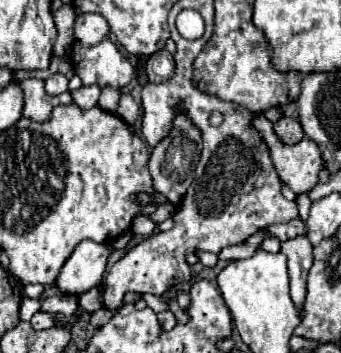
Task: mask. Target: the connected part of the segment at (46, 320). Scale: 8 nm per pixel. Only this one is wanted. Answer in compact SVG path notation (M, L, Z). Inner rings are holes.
M36 312L36 314L32 316L30 324L32 324L32 328L34 328L34 330L48 330L48 328L52 328L52 326L56 324L56 320L54 320L54 316L52 316L52 314Z

